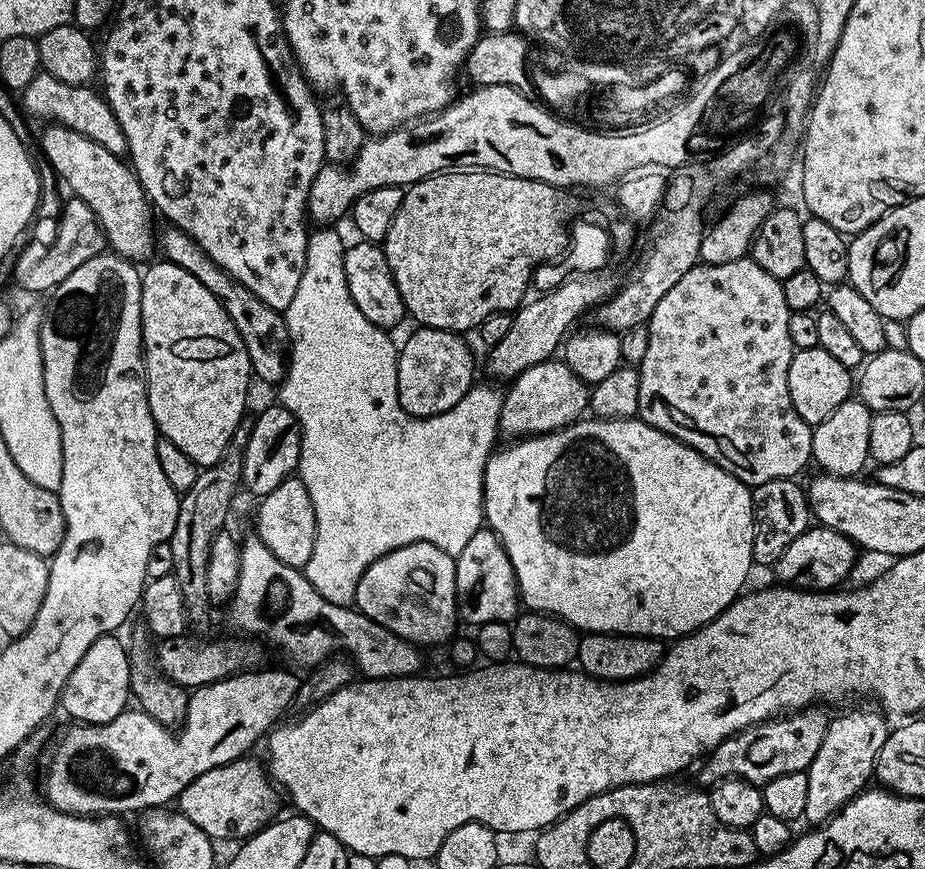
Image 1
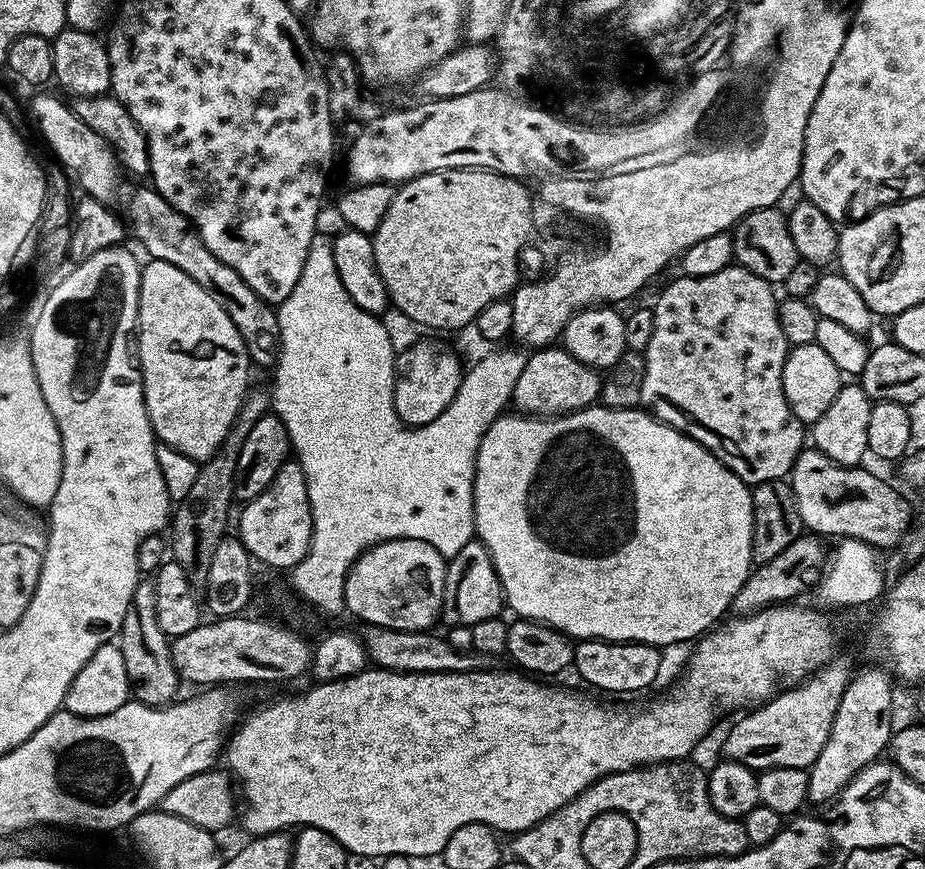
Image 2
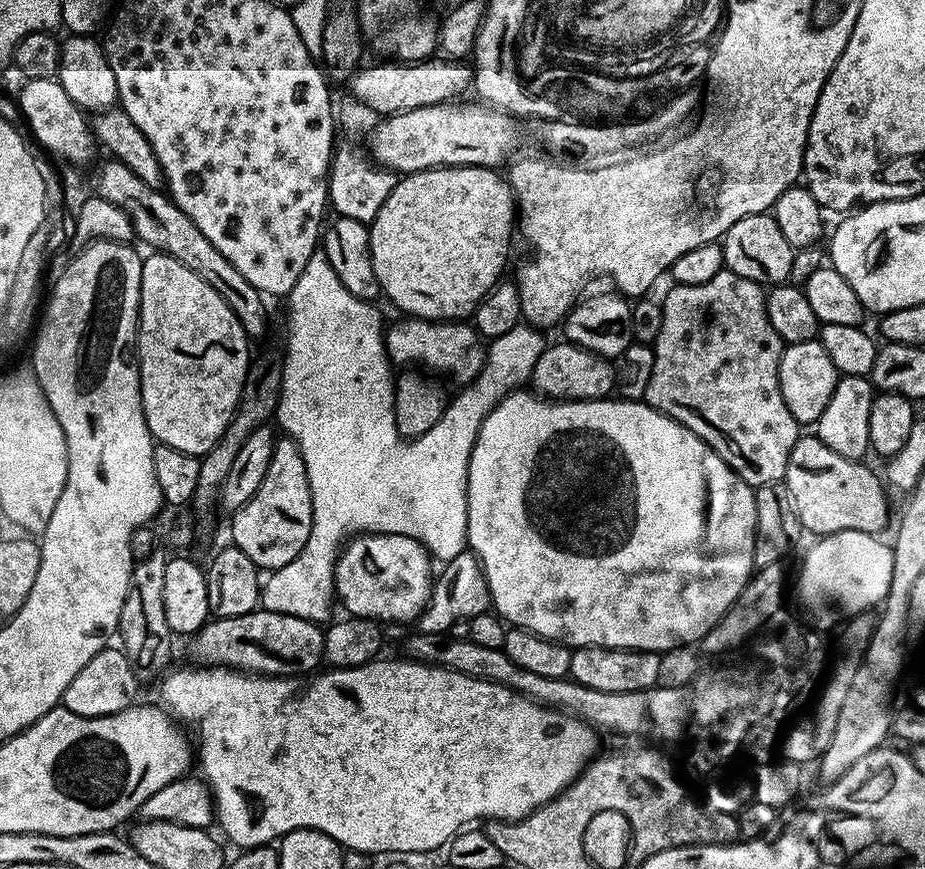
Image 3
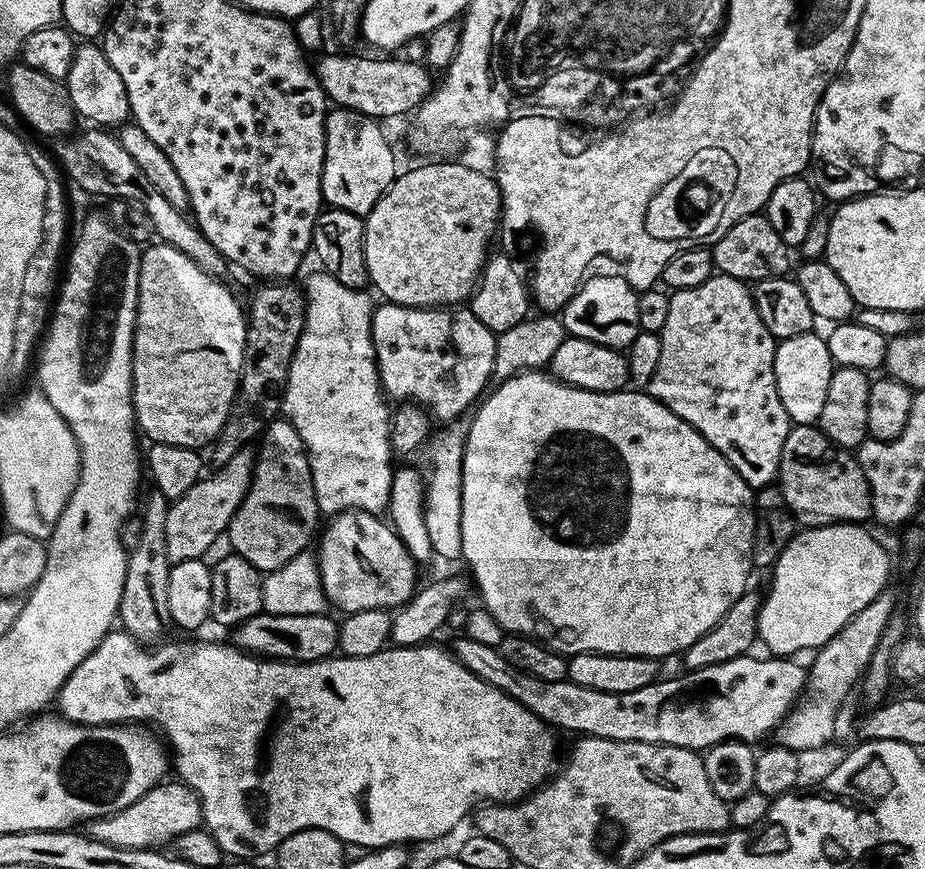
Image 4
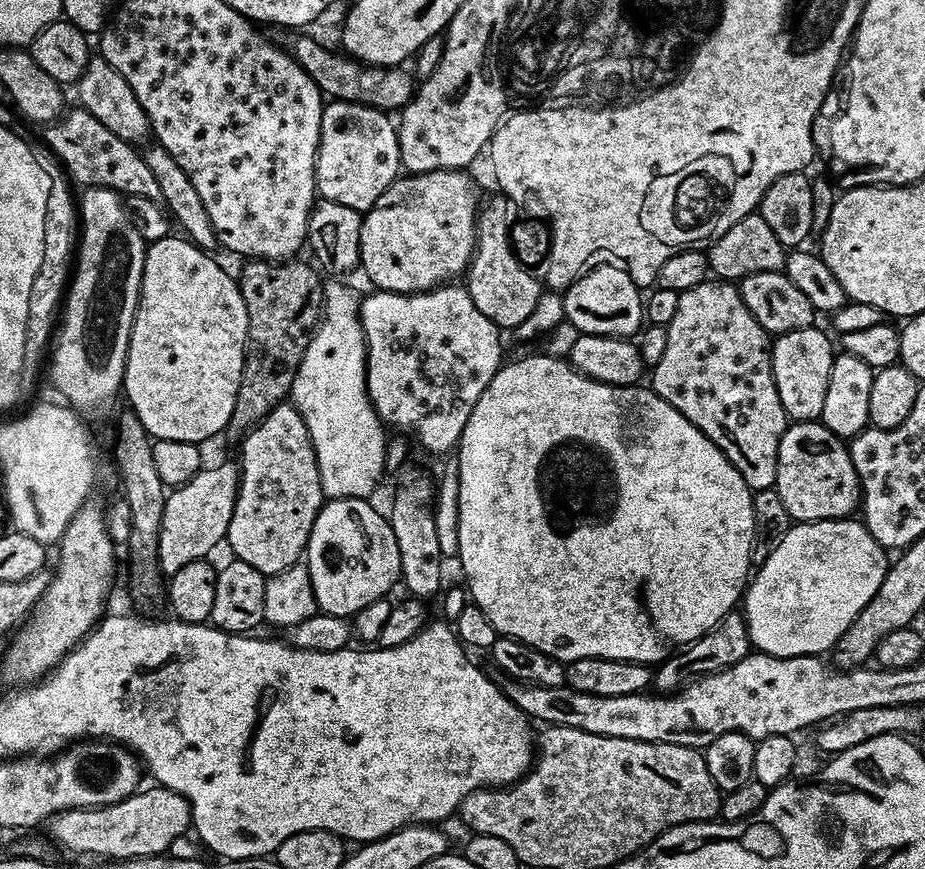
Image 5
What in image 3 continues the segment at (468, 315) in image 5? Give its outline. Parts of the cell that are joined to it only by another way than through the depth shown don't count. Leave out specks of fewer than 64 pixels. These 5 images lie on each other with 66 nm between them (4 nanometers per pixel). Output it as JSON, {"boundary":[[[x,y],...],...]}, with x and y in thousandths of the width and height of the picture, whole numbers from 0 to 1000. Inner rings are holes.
{"boundary":[[[432,366],[425,377],[421,376],[415,384],[415,400],[419,405],[421,415],[425,420],[431,419],[455,419],[458,423],[468,423],[489,437],[494,437],[494,443],[507,442],[510,436],[519,429],[523,420],[523,407],[525,404],[524,392],[509,372],[495,368],[452,368],[449,366]]]}

